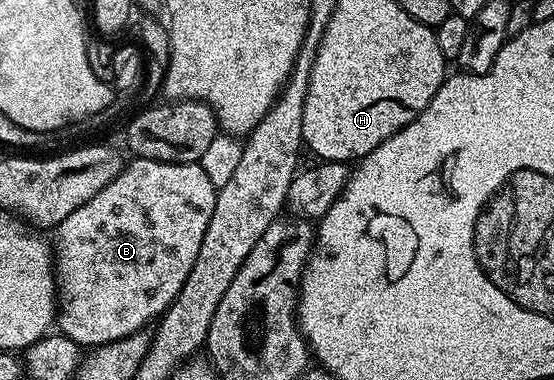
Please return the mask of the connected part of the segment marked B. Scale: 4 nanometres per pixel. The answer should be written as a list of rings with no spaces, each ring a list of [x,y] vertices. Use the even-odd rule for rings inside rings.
[[[140,158],[130,161],[95,198],[83,202],[79,210],[71,210],[55,229],[57,244],[55,240],[52,245],[53,275],[57,281],[55,324],[60,335],[89,350],[142,331],[169,309],[169,303],[177,297],[183,282],[187,282],[195,258],[199,258],[207,222],[215,214],[217,189],[211,178],[203,174],[200,163],[172,164]]]

